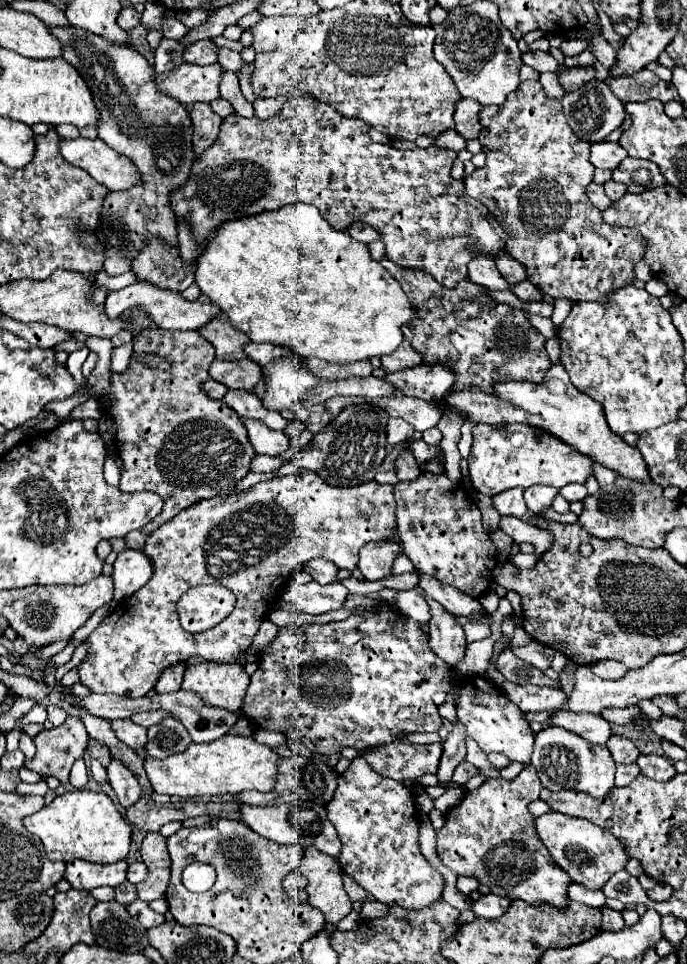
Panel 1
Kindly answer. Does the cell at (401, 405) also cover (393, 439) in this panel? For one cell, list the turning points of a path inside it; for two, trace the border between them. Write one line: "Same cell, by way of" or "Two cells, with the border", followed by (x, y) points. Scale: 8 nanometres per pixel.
Two cells, with the border (389, 418), (395, 417), (403, 419), (404, 421), (410, 423), (410, 425), (413, 425), (415, 431)

